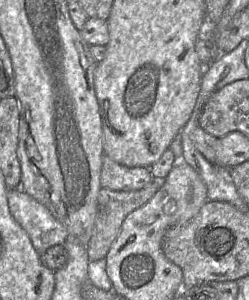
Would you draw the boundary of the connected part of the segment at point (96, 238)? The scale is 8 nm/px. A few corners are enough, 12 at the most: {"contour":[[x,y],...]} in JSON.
{"contour":[[163,181],[135,191],[100,189],[90,261],[106,258],[125,218]]}

